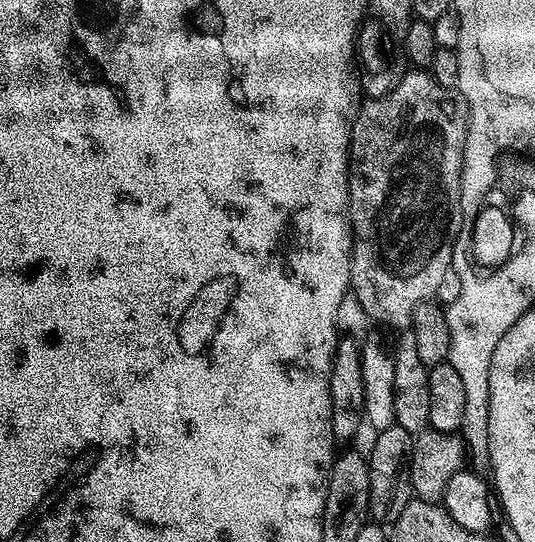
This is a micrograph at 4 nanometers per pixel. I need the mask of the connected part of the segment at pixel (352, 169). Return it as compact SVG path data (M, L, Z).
M409 70L406 71L405 77L399 82L399 86L395 86L395 90L391 90L382 96L374 96L366 99L364 103L358 107L353 118L353 139L349 142L349 226L351 235L353 237L353 246L349 250L349 287L351 289L352 299L357 299L357 304L366 312L367 315L377 318L381 324L386 324L387 327L393 328L392 330L400 330L402 328L411 328L413 326L413 311L419 302L436 297L437 291L441 288L441 283L445 280L445 275L450 275L451 265L454 263L453 259L453 244L457 240L457 235L461 233L461 167L463 166L463 154L465 153L465 139L469 133L469 107L464 98L461 97L460 92L441 86L435 80L433 75L430 75L425 70Z

